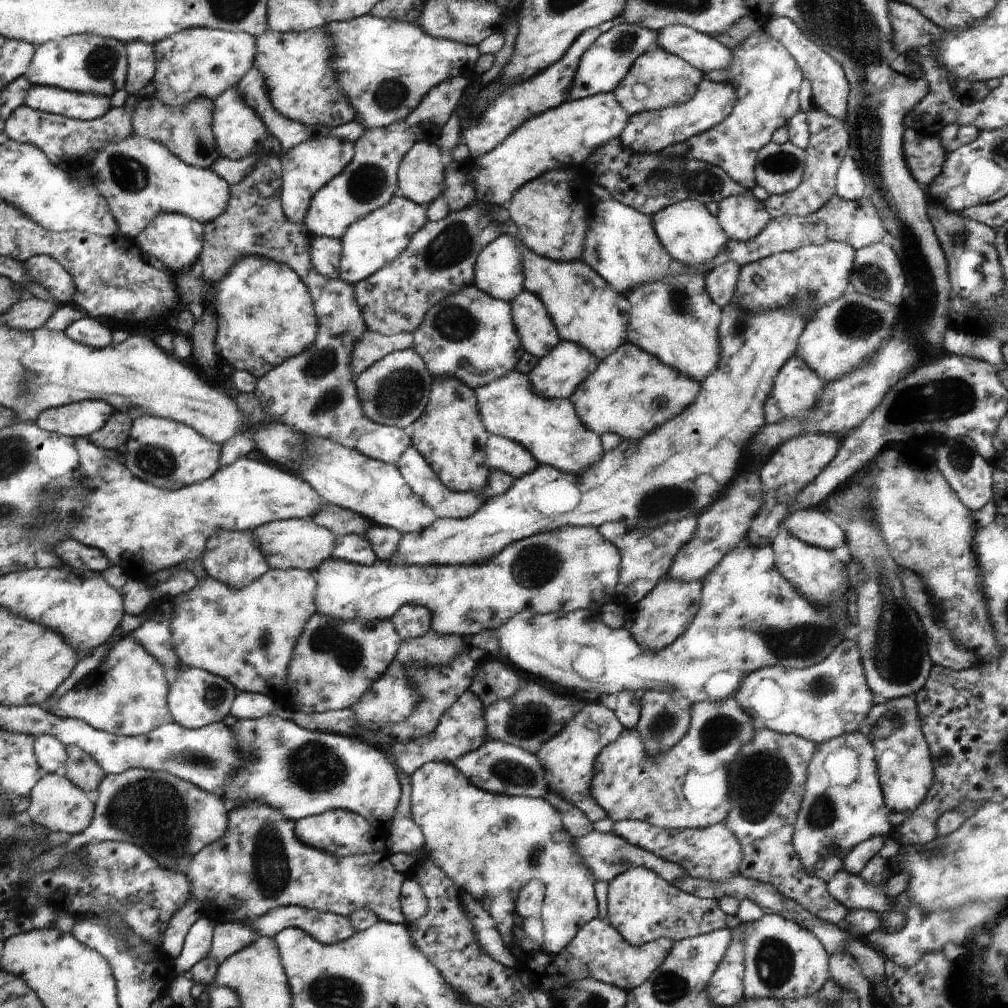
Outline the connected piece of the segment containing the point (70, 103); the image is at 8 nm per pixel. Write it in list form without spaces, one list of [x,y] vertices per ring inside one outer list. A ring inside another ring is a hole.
[[[41,85],[32,86],[27,106],[44,113],[84,121],[100,119],[113,110],[111,97]]]

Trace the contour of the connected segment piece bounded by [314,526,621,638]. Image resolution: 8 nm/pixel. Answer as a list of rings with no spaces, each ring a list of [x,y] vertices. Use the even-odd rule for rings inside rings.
[[[568,526],[560,528],[559,530],[553,532],[546,532],[541,534],[536,534],[516,543],[511,543],[506,549],[496,554],[496,556],[488,559],[484,563],[475,564],[456,564],[456,565],[408,565],[408,564],[397,564],[392,561],[380,561],[376,560],[375,564],[365,566],[357,563],[348,563],[344,560],[337,560],[334,556],[331,559],[324,561],[320,568],[316,569],[314,572],[314,578],[317,582],[317,588],[315,589],[315,600],[318,604],[318,613],[323,616],[330,617],[332,620],[334,618],[340,621],[354,620],[354,621],[382,621],[391,620],[392,616],[395,615],[401,607],[406,604],[414,604],[426,608],[432,615],[432,628],[431,631],[436,632],[440,635],[456,635],[460,638],[470,638],[479,634],[483,631],[492,631],[502,624],[505,624],[509,619],[512,619],[516,614],[519,614],[524,610],[532,610],[532,612],[544,615],[547,613],[568,613],[571,611],[576,611],[577,609],[588,609],[590,602],[592,602],[592,594],[600,600],[600,594],[602,594],[602,600],[606,600],[608,594],[614,592],[616,584],[618,583],[618,570],[621,570],[620,558],[618,556],[619,550],[616,550],[616,546],[611,544],[596,528],[593,527],[576,527]]]

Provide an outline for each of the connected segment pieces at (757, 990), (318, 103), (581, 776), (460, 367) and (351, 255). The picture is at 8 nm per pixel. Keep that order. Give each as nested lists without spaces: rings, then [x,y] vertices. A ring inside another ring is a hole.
[[[764,913],[758,921],[740,924],[745,954],[744,994],[747,998],[794,999],[814,995],[829,980],[829,954],[814,933],[795,921]]]
[[[324,28],[309,29],[308,32],[288,32],[278,33],[267,30],[255,38],[258,42],[258,55],[255,57],[256,69],[266,78],[268,89],[270,90],[271,102],[278,112],[289,120],[299,121],[304,125],[320,124],[324,127],[341,126],[346,122],[352,122],[358,119],[355,109],[351,102],[347,100],[340,84],[336,82],[334,70],[328,70],[328,58],[335,56],[335,45],[331,36]]]
[[[605,700],[586,702],[585,708],[580,711],[580,716],[576,716],[576,720],[572,720],[572,724],[567,726],[568,728],[564,728],[560,736],[556,736],[556,740],[548,740],[548,744],[544,744],[544,748],[536,754],[547,770],[548,788],[552,793],[576,806],[590,823],[606,819],[606,810],[594,801],[591,794],[595,761],[600,752],[624,732],[624,727],[616,719],[611,703]]]
[[[468,285],[462,291],[431,305],[420,328],[412,336],[413,350],[423,358],[434,377],[456,377],[472,390],[507,376],[526,351],[515,328],[511,305],[491,297],[474,285]]]
[[[401,194],[393,196],[389,204],[353,223],[340,238],[342,244],[340,278],[354,286],[368,279],[380,268],[398,258],[408,248],[413,236],[424,226],[426,226],[426,210],[420,204],[410,202]]]

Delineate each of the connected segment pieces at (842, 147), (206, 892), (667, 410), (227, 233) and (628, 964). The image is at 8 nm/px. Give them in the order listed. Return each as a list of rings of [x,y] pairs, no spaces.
[[[812,108],[807,113],[809,125],[809,144],[805,149],[807,154],[806,173],[801,184],[794,190],[782,195],[770,195],[763,204],[772,218],[785,216],[807,216],[817,212],[836,193],[836,172],[847,157],[849,151],[849,135],[846,124],[826,112]]]
[[[255,803],[231,810],[230,826],[224,839],[204,848],[190,864],[193,896],[203,903],[206,914],[228,908],[228,920],[246,923],[291,905],[344,917],[367,907],[379,921],[405,923],[402,887],[406,876],[394,870],[385,848],[366,855],[331,856],[298,840],[295,822],[283,813]]]
[[[626,342],[614,354],[600,360],[599,368],[596,368],[595,373],[584,380],[569,400],[578,410],[580,420],[593,432],[600,436],[615,433],[623,440],[639,440],[691,406],[698,398],[700,388],[700,382],[684,376],[670,365],[663,364],[658,357],[651,356],[643,349]]]
[[[269,152],[260,159],[256,168],[238,185],[231,185],[231,202],[227,211],[212,223],[206,224],[206,247],[198,271],[204,279],[221,282],[239,262],[249,255],[265,257],[294,270],[304,284],[322,288],[328,278],[316,272],[311,260],[311,240],[314,236],[303,223],[286,219],[281,208],[280,190],[282,164],[278,155]]]
[[[596,918],[580,930],[559,954],[543,949],[521,952],[517,957],[521,969],[537,991],[560,996],[564,988],[580,980],[593,979],[606,985],[615,985],[624,991],[632,991],[648,980],[664,964],[675,942],[659,939],[641,946],[631,945],[606,919]]]

